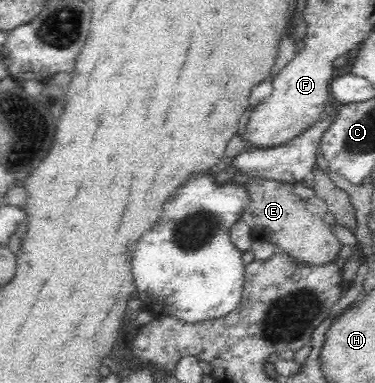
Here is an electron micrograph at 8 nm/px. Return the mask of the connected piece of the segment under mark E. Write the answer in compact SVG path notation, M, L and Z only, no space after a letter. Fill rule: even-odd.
M253 177L243 186L249 193L249 204L242 219L251 227L254 241L269 242L277 252L287 253L311 268L329 265L335 260L342 243L323 222L321 215L308 210L308 203L295 194L292 183Z

